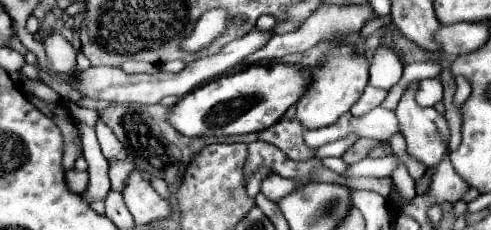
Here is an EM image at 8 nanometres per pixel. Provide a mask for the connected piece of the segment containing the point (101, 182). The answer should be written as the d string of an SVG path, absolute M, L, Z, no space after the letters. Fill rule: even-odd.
M78 123L80 131L82 131L82 147L84 147L84 159L88 163L88 187L80 193L80 197L92 205L94 201L104 201L108 191L110 191L110 183L108 183L108 161L104 159L100 145L96 141L96 133L92 127L86 127L82 123Z

